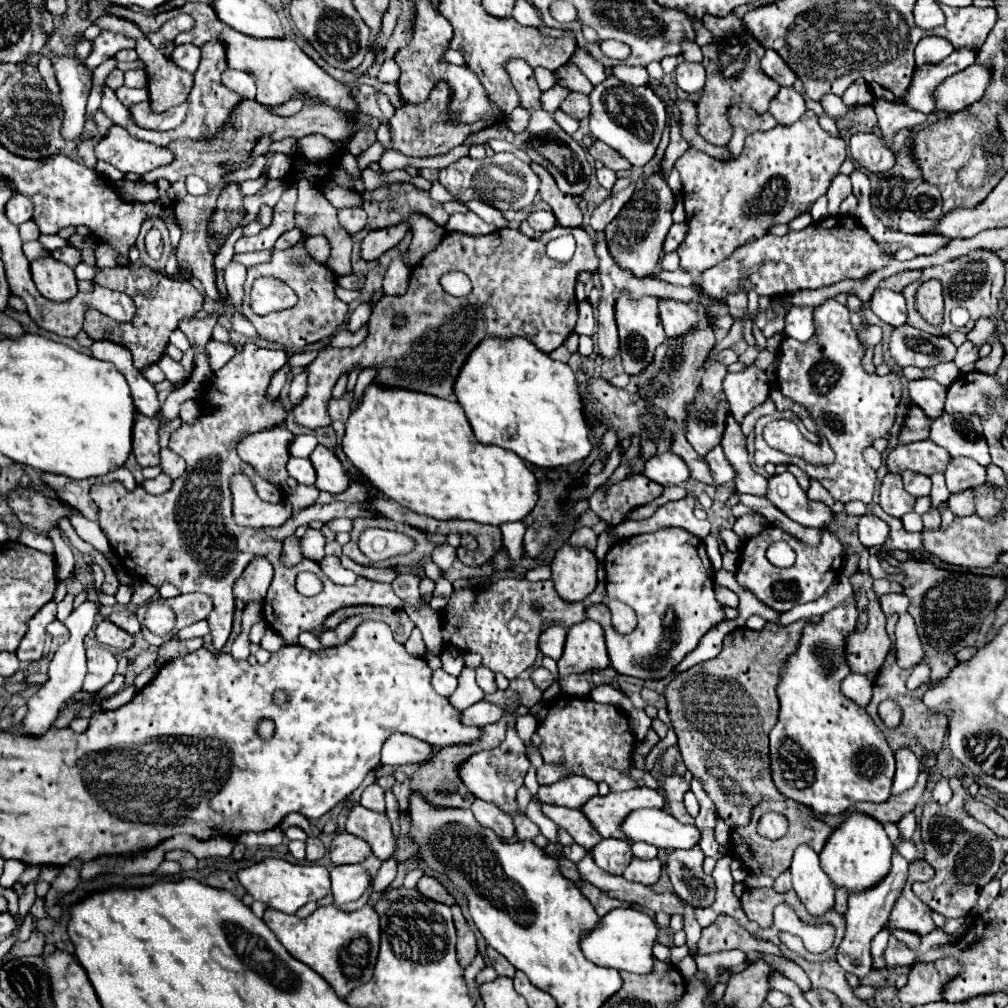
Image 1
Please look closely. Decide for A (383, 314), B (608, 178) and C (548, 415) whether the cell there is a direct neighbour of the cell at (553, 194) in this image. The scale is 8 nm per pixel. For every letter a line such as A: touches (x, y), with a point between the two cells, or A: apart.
A: touches (568, 227)
B: apart
C: apart

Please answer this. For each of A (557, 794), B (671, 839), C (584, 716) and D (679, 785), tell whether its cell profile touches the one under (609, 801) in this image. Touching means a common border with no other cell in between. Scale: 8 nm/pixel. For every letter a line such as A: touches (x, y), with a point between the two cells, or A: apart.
A: touches (588, 801)
B: touches (633, 812)
C: touches (624, 791)
D: touches (664, 796)

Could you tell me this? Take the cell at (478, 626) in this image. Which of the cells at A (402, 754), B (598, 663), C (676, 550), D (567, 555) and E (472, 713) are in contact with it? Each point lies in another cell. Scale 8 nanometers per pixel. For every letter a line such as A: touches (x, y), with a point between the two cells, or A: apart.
A: apart
B: touches (577, 623)
C: touches (610, 611)
D: touches (568, 601)
E: apart

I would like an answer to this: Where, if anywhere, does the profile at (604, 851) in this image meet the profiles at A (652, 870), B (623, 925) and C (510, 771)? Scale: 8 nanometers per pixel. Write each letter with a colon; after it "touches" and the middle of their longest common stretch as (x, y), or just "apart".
A: touches (627, 866)
B: apart
C: apart

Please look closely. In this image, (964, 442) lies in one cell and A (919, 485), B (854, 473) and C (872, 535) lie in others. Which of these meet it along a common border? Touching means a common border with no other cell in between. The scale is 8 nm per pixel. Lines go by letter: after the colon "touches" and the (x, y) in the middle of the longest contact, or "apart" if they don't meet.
A: apart
B: apart
C: apart

